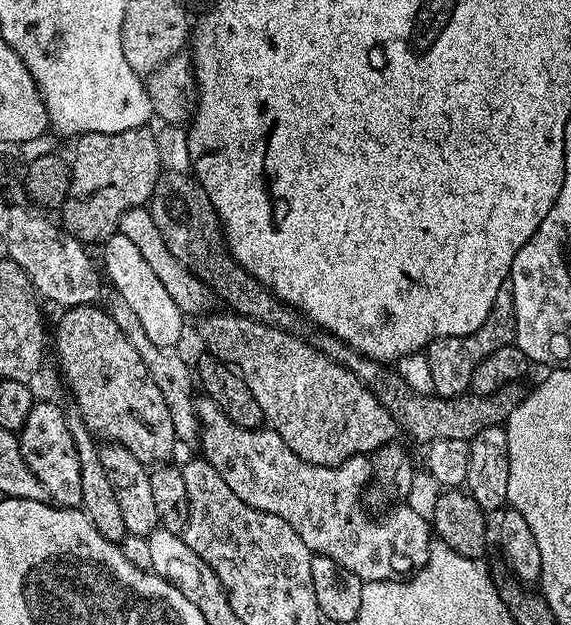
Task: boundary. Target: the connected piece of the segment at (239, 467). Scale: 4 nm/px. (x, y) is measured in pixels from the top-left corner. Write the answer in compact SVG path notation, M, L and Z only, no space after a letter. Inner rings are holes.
M201 396L196 399L197 403L197 419L201 421L201 436L199 439L200 453L211 464L211 468L215 468L215 472L219 472L219 476L223 476L227 488L231 488L231 492L235 492L235 496L239 496L239 500L243 500L247 504L251 504L256 510L263 512L271 512L275 516L279 516L283 520L287 520L287 524L291 524L291 528L295 528L295 532L299 532L299 536L303 539L303 544L307 544L307 548L312 550L314 555L322 554L331 560L335 560L335 564L343 564L343 568L347 568L347 572L355 572L355 576L359 576L361 581L367 582L387 582L390 579L401 580L406 576L412 575L423 566L428 566L431 557L431 549L429 550L429 538L431 539L431 526L425 518L417 510L405 506L409 504L397 504L394 510L386 512L382 518L372 518L367 511L361 507L361 493L365 490L365 485L370 485L373 469L369 463L368 457L348 458L343 464L338 466L316 466L315 464L307 464L303 460L299 460L299 456L295 456L295 452L291 452L291 448L287 448L287 444L283 444L283 440L278 436L272 428L254 428L252 426L240 426L235 424L219 409L219 407L207 397Z

